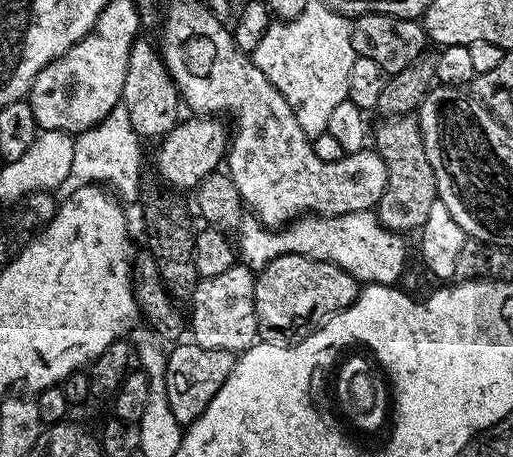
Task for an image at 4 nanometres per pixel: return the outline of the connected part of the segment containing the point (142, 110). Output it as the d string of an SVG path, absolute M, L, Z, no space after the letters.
M137 38L130 46L130 62L126 62L126 82L120 99L126 114L130 114L130 126L140 137L163 138L181 119L182 101L170 70L164 65L161 49L145 38Z

